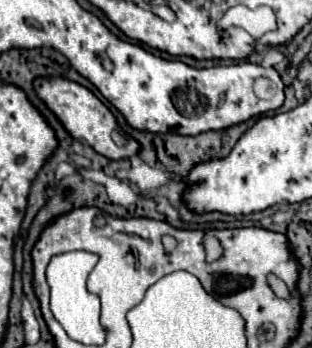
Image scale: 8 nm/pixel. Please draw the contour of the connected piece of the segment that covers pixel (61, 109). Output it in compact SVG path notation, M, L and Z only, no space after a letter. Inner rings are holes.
M36 79L34 87L36 87L38 97L54 111L54 115L62 121L62 125L68 129L68 133L82 143L88 143L96 153L100 153L108 159L114 159L114 161L132 159L134 155L140 153L140 143L124 134L123 145L114 143L112 133L119 131L116 117L90 89L86 89L74 81L68 81L68 79Z

